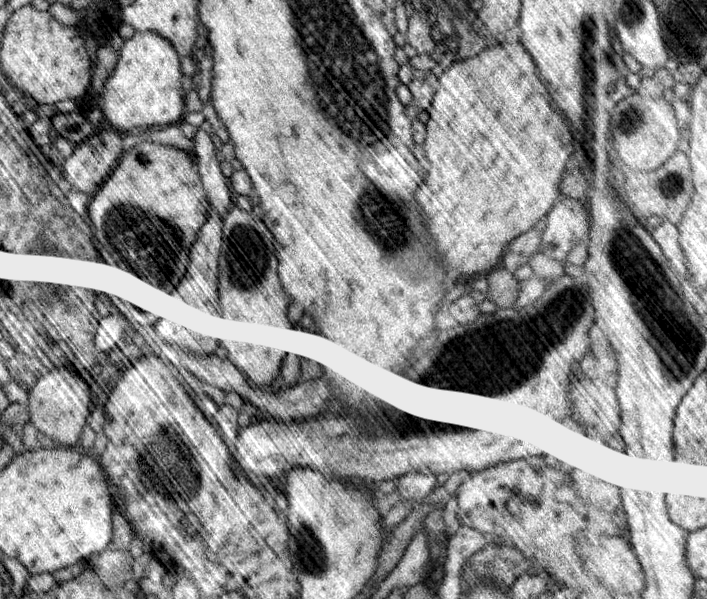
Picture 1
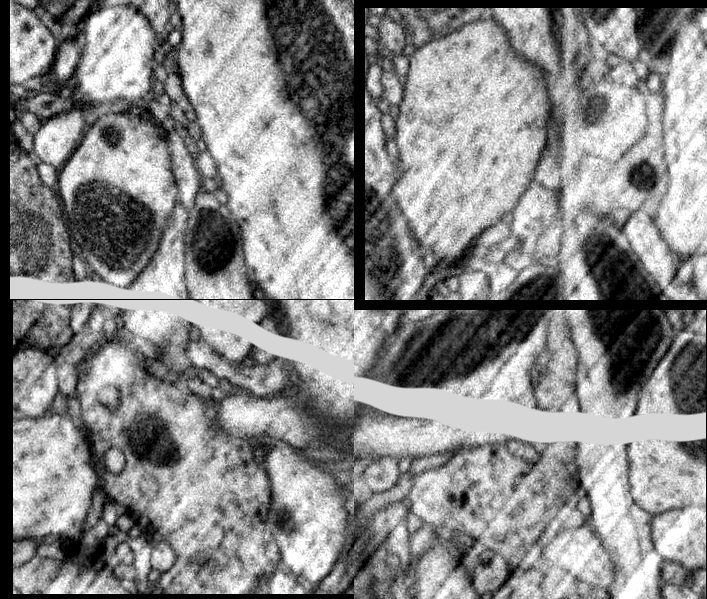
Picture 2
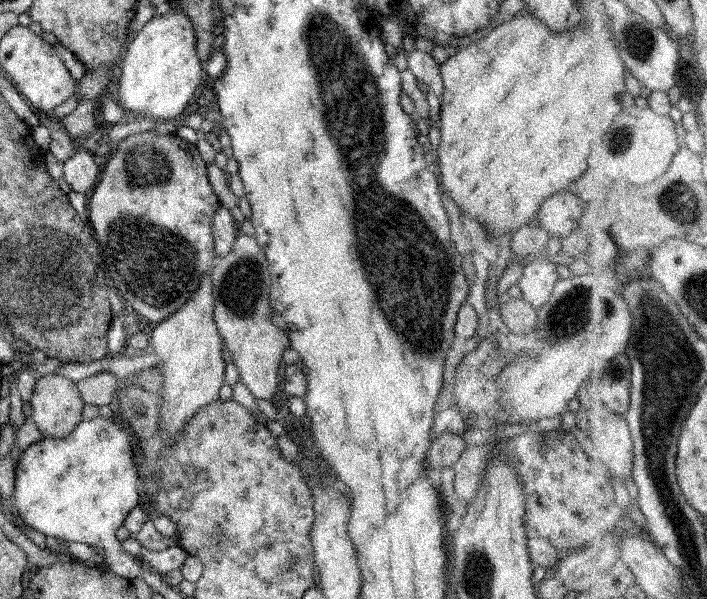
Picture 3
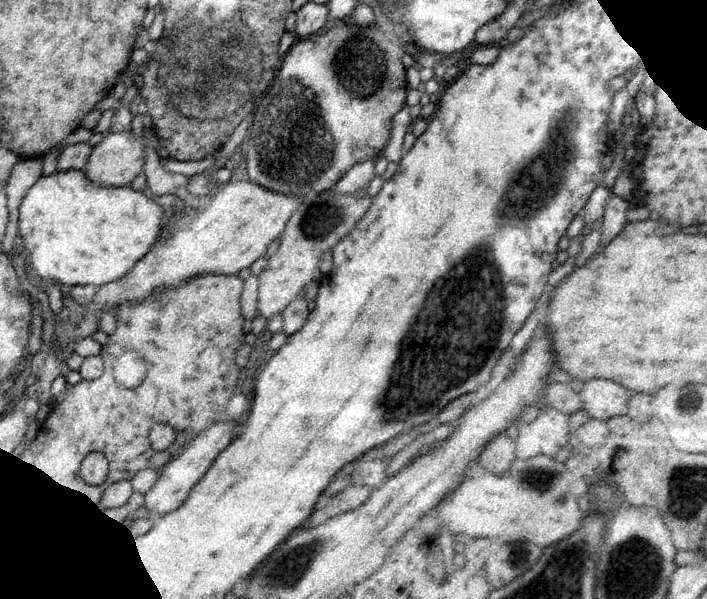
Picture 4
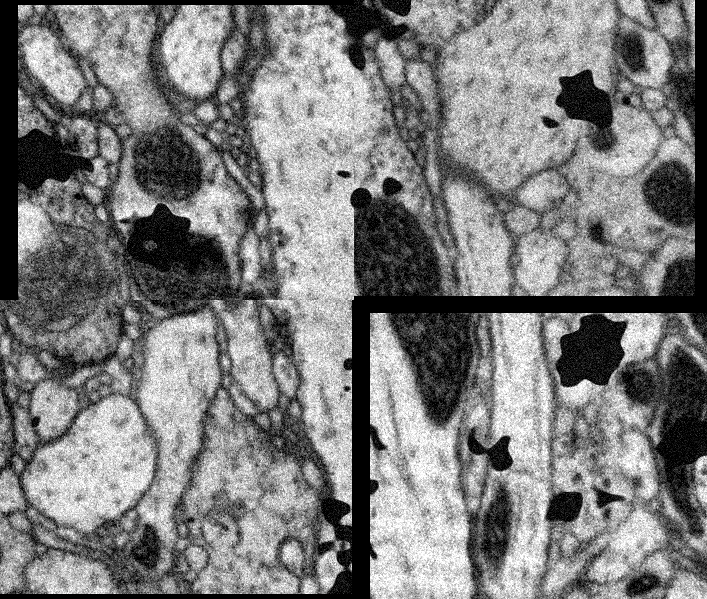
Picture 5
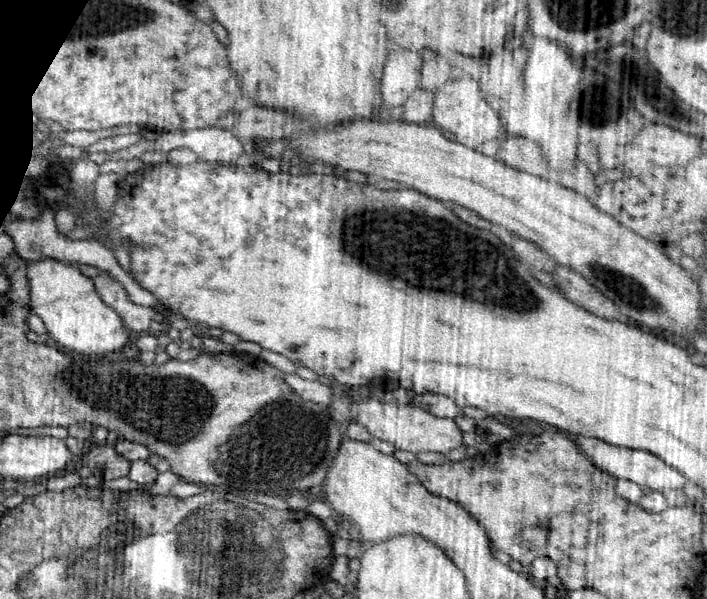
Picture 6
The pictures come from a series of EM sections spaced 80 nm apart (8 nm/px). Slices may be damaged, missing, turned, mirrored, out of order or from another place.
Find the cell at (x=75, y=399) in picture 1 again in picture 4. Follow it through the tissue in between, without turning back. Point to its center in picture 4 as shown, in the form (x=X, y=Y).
(x=118, y=160)

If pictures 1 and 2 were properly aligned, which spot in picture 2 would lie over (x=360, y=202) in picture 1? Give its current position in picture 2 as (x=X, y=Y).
(x=325, y=191)

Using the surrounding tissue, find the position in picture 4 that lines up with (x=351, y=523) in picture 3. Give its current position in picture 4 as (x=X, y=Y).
(x=227, y=456)

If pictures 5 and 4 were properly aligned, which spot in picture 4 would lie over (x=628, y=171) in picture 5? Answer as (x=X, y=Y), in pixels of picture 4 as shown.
(x=680, y=441)

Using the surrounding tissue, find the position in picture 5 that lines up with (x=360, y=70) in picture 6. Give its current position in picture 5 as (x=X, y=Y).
(x=523, y=144)

